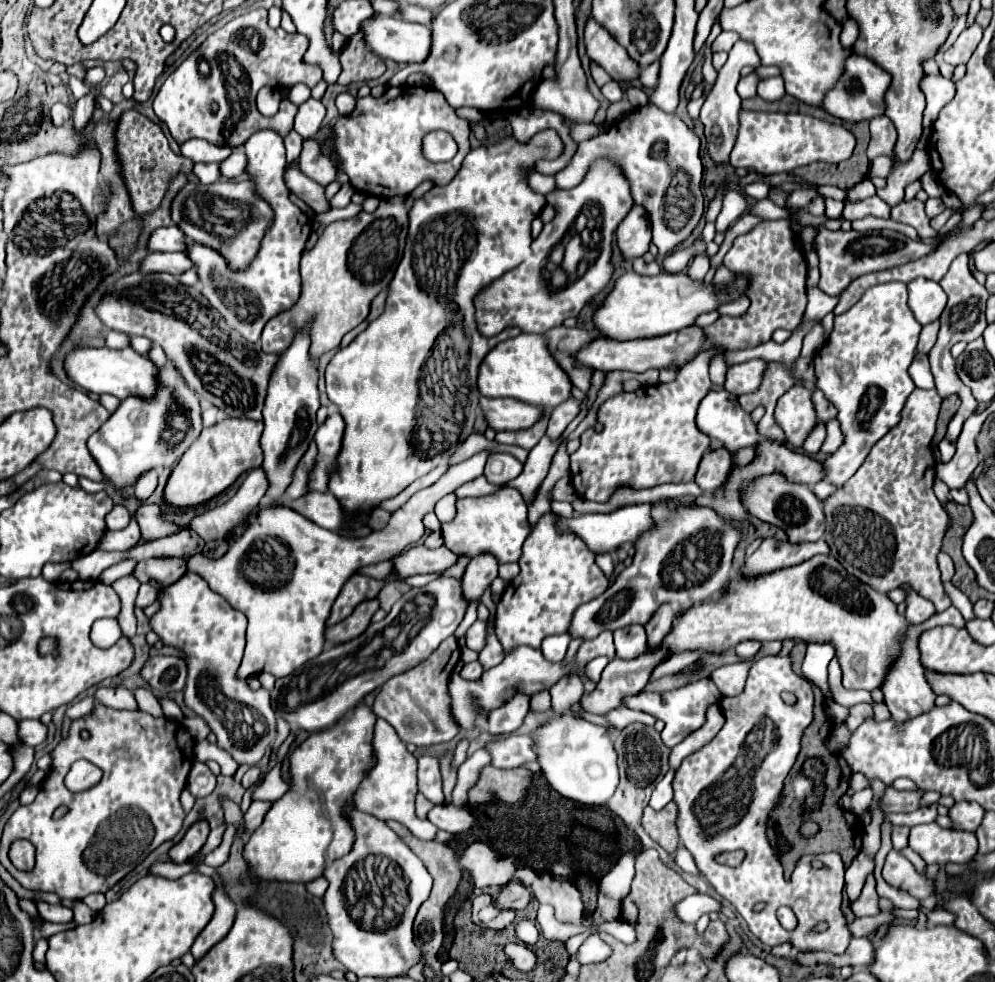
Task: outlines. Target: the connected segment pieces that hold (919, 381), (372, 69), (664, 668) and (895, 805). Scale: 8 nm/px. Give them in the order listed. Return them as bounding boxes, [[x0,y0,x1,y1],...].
[[909,353,935,389],[341,31,387,85],[651,651,699,681],[881,787,925,813]]

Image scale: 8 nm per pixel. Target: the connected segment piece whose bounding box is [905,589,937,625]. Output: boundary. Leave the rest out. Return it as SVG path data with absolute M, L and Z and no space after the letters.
M909 589L909 597L907 597L907 611L905 611L905 617L917 625L917 623L923 623L927 621L929 617L933 617L937 611L935 611L935 605L931 605L931 601L927 601L925 597L917 595L915 591Z

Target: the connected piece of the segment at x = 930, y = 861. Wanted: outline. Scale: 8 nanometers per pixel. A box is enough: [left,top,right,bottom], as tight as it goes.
[909,823,977,869]

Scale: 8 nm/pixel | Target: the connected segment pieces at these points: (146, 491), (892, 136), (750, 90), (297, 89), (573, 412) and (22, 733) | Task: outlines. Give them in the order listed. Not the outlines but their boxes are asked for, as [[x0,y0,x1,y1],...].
[[135,469,157,499],[867,115,897,159],[737,71,759,99],[287,85,311,105],[547,399,581,441],[19,719,47,747]]

